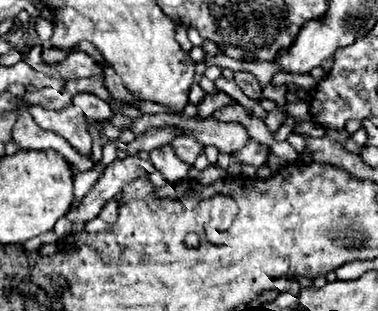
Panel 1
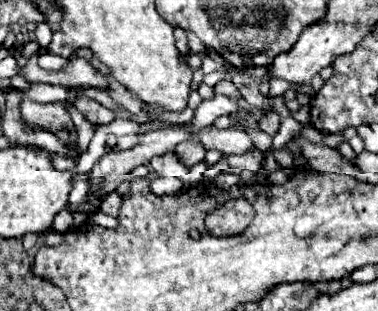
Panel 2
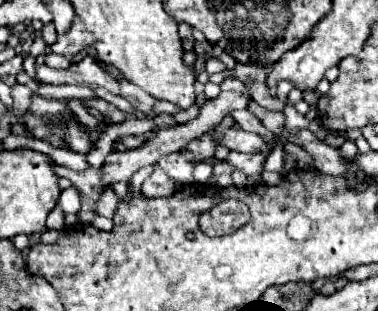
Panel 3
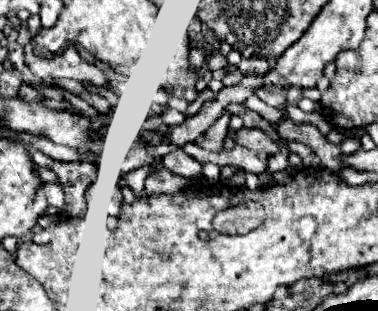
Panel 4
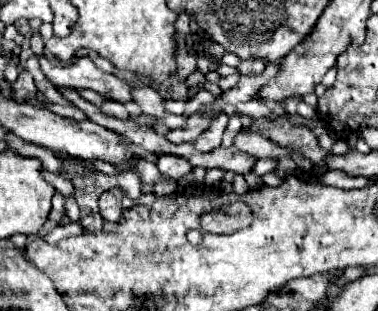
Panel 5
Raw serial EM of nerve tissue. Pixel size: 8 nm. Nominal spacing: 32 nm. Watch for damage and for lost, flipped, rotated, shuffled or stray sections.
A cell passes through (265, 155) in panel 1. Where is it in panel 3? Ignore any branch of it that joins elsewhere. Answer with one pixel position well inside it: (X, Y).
(251, 165)

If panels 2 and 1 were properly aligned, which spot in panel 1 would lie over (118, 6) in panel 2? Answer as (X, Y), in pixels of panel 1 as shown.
(119, 0)

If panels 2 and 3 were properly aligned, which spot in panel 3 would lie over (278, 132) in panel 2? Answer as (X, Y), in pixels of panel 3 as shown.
(285, 131)

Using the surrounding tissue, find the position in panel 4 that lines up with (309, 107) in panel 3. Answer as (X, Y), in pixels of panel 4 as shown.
(312, 103)

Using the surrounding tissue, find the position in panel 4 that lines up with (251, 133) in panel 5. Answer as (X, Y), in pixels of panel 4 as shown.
(253, 129)

